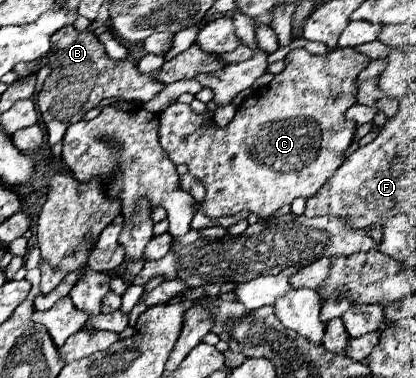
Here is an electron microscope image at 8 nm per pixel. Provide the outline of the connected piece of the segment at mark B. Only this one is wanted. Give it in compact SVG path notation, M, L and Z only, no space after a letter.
M73 25L59 29L53 37L55 53L51 57L53 73L47 77L41 93L37 95L37 107L43 115L47 127L47 143L55 145L63 139L67 125L81 121L83 115L99 105L103 99L123 99L123 101L149 101L165 85L141 75L131 61L115 61L107 57L105 47L99 43L95 33L77 31Z

